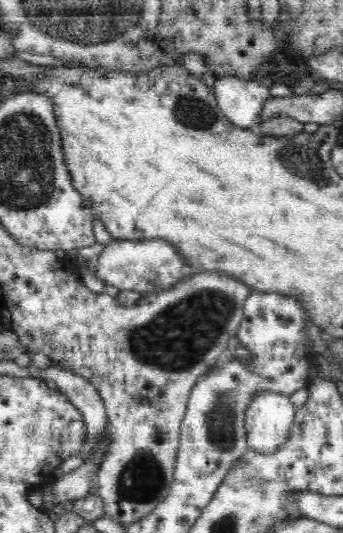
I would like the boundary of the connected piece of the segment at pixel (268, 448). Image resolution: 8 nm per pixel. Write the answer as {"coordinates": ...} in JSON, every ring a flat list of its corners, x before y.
{"coordinates":[[265,391,251,401,244,417,249,448,270,454,287,443,298,408,289,397]]}

